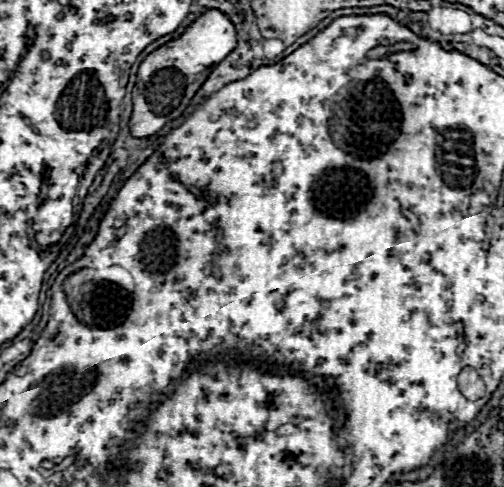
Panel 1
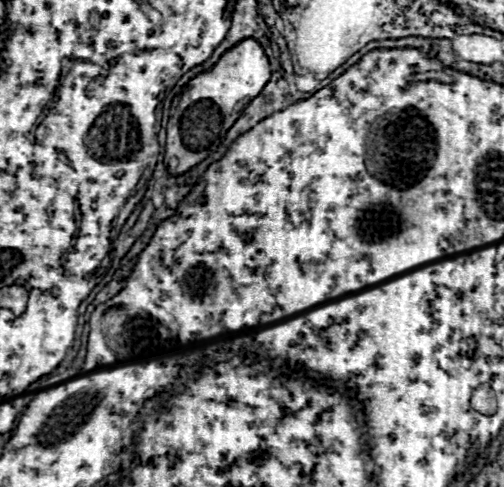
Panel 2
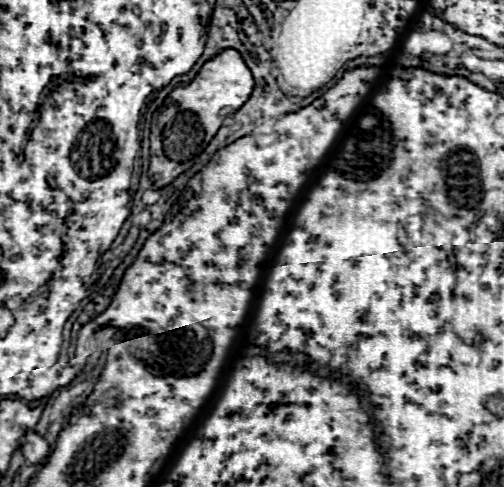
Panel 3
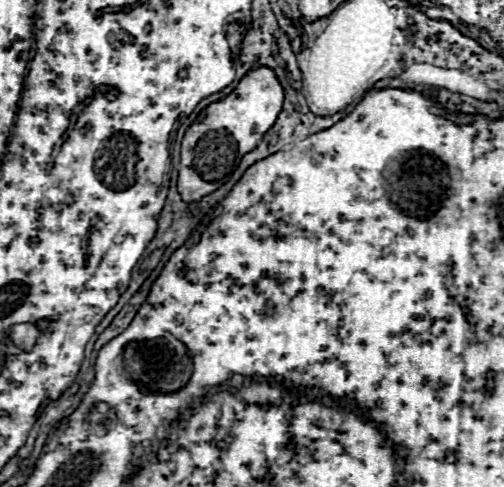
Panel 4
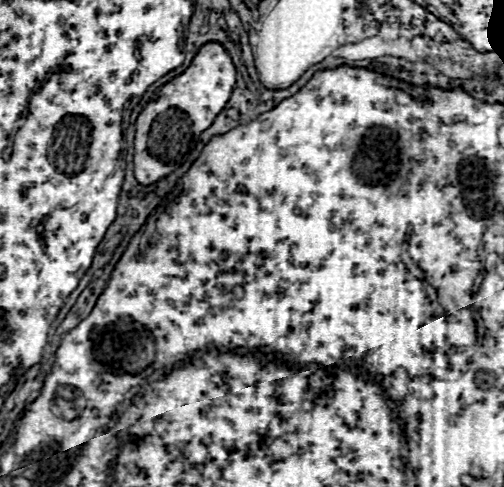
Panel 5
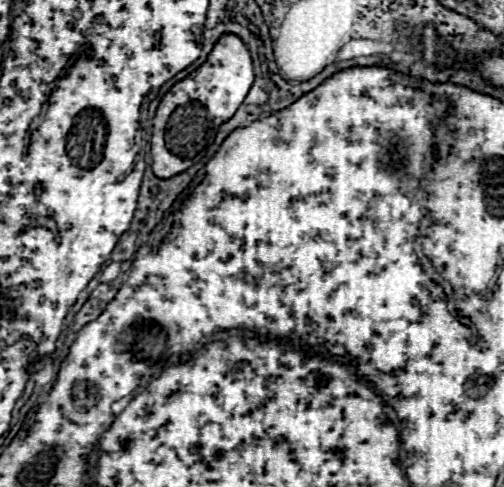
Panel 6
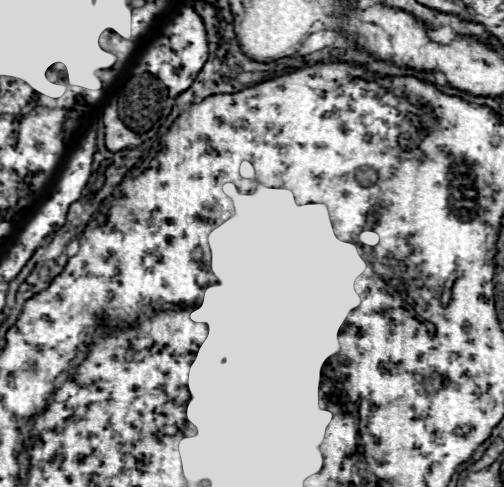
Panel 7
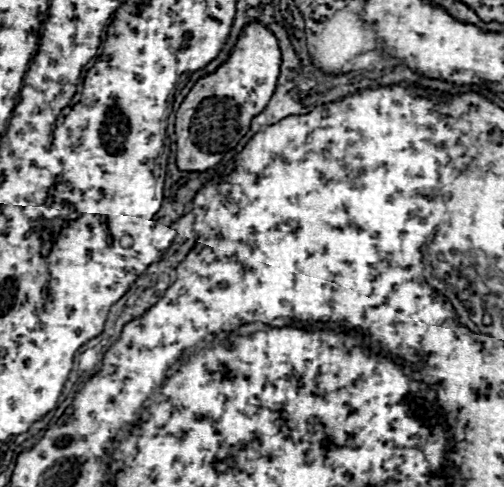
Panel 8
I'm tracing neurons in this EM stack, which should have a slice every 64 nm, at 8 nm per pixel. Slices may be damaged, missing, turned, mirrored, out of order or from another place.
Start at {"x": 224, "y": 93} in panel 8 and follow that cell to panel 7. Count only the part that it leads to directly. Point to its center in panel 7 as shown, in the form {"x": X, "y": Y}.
{"x": 138, "y": 99}

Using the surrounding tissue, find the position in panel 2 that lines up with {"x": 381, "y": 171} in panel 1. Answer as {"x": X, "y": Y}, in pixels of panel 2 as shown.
{"x": 417, "y": 199}

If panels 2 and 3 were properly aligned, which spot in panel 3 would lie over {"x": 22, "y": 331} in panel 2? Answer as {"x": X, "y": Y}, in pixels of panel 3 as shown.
{"x": 11, "y": 350}

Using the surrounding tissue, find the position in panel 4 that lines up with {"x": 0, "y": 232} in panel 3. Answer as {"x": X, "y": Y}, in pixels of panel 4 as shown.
{"x": 27, "y": 242}

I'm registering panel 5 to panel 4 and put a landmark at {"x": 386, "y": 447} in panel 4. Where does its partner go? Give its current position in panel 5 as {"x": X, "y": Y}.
{"x": 380, "y": 409}

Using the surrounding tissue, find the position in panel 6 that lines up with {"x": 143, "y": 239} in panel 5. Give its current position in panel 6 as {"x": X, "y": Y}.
{"x": 161, "y": 232}

